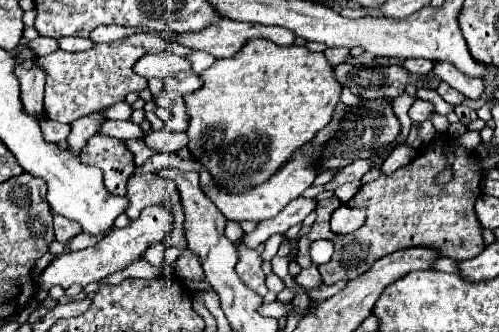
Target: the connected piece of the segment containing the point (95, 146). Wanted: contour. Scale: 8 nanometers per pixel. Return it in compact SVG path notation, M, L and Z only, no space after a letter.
M96 134L80 150L80 160L84 164L98 166L106 172L106 190L114 196L124 196L126 180L134 172L134 156L126 144L118 138Z

